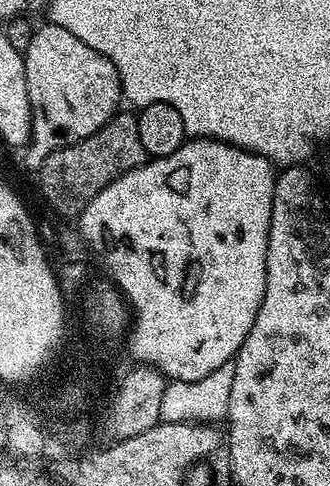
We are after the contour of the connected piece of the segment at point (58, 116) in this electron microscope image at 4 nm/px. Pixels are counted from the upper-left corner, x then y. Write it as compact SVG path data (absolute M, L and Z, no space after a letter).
M55 24L43 25L33 29L29 47L23 52L32 113L32 139L23 154L32 172L39 171L46 156L98 132L122 106L120 77L114 64L82 44L74 32Z

